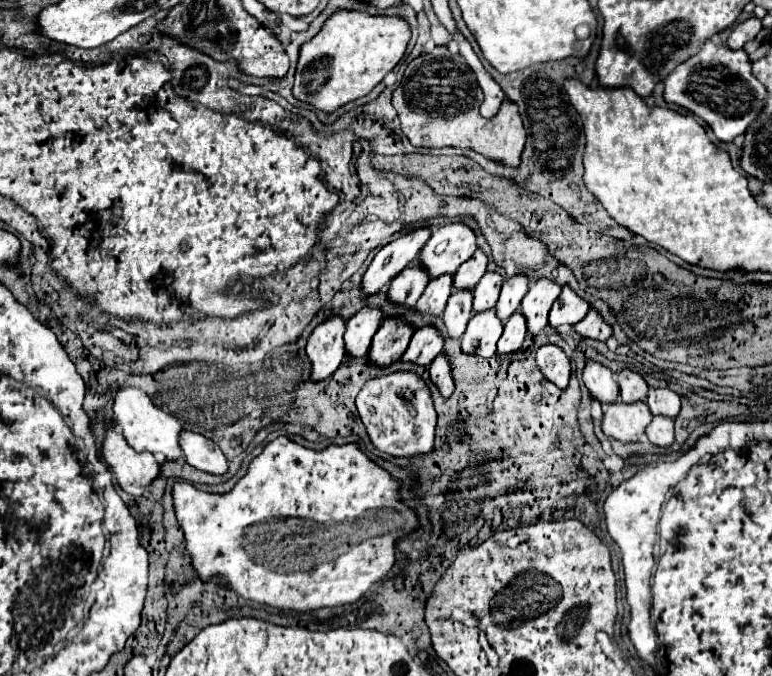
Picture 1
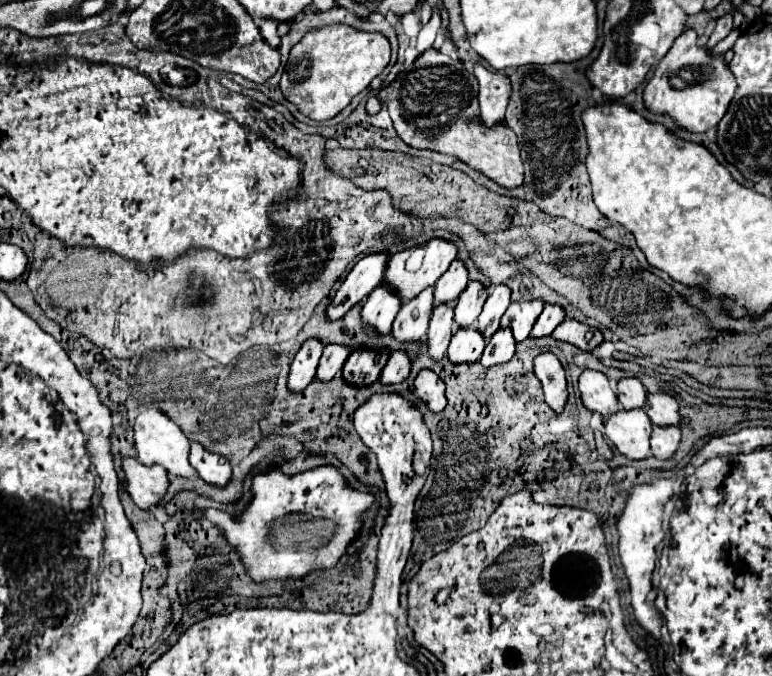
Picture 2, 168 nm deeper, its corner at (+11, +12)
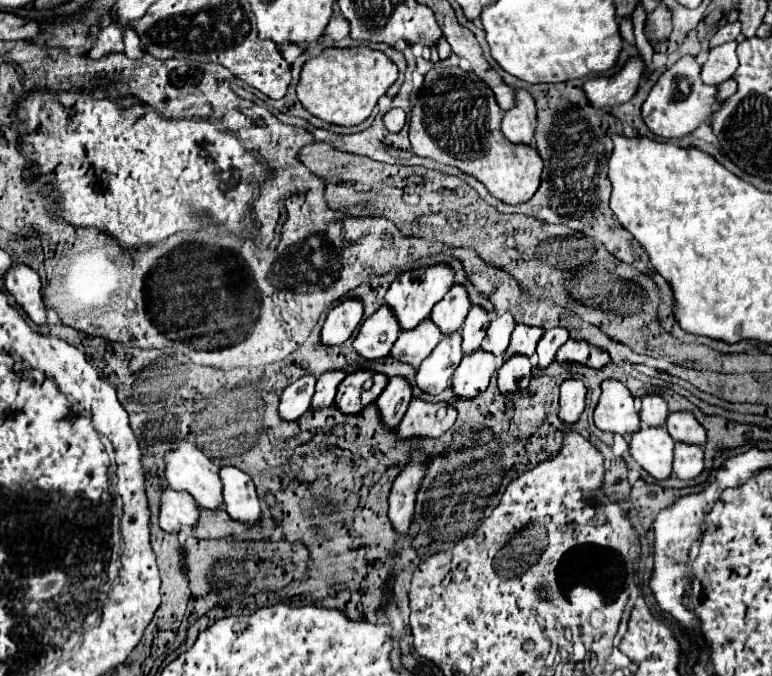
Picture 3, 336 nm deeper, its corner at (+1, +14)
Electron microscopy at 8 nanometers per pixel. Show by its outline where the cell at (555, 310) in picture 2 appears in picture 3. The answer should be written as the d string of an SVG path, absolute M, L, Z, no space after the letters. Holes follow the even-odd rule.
M554 327L550 331L544 331L542 339L538 341L538 349L536 349L536 355L538 355L538 369L546 369L554 357L556 357L556 351L568 341L568 331L566 329L560 329L560 327Z

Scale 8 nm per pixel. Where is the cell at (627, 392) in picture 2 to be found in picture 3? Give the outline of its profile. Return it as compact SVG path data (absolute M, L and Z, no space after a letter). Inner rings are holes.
M646 395L642 397L640 419L648 427L664 427L668 419L668 405L660 395Z

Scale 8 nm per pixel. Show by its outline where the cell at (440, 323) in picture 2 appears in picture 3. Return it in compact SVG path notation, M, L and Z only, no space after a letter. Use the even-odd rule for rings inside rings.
M452 333L452 337L442 337L436 349L422 361L416 373L416 385L430 395L442 393L446 387L450 387L450 377L460 359L460 333Z

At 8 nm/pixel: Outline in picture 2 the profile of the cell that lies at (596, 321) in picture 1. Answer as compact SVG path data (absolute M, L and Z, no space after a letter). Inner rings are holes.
M564 319L552 333L554 339L566 341L570 345L576 345L582 351L592 351L604 337L600 333L600 329L588 327L584 323L580 323L578 319Z

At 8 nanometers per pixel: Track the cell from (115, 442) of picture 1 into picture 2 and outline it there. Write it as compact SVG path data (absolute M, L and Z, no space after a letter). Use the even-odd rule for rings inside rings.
M122 457L122 469L124 469L124 483L126 491L134 499L134 503L142 509L148 509L152 505L158 505L162 495L168 487L166 469L160 465L146 467L136 457Z

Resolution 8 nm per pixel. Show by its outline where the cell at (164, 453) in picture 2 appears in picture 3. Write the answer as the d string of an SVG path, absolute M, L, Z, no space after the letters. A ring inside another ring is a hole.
M188 439L176 441L174 445L178 445L178 447L166 453L166 479L168 479L168 485L172 489L176 489L176 491L190 493L200 509L212 509L212 511L216 511L216 509L224 507L220 467L214 465L212 459L208 459L198 447L194 447L192 443L188 443Z

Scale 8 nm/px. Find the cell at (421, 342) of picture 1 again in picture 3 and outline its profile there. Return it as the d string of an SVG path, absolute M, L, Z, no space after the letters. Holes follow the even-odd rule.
M394 377L390 379L388 387L382 391L382 395L376 399L376 409L380 415L380 421L386 429L396 429L408 409L408 403L412 399L412 389L406 379Z

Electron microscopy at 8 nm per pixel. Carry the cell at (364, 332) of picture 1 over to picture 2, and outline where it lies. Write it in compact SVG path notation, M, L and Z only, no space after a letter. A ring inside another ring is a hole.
M328 343L320 357L316 377L318 379L334 379L334 375L342 373L342 367L344 367L344 361L348 359L348 355L350 355L348 347L340 347L338 343Z

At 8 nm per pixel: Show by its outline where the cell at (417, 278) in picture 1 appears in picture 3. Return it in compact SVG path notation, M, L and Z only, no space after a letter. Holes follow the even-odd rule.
M384 305L362 323L352 347L364 359L382 359L390 353L398 333L400 327L396 325L396 317L392 317L392 311Z

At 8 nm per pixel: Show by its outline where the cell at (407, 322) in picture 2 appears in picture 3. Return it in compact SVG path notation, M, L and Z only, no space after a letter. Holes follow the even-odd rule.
M424 319L416 329L412 329L412 333L400 333L390 351L390 357L400 363L408 363L418 371L420 363L432 353L432 349L438 345L440 339L442 337L440 333L436 333L432 321Z

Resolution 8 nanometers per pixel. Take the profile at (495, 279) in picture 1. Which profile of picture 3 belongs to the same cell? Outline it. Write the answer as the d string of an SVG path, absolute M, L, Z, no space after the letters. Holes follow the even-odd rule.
M474 305L462 325L462 353L470 355L480 349L480 343L488 329L488 315L482 307Z

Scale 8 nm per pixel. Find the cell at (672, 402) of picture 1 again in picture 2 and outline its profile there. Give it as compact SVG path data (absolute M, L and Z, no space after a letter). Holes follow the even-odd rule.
M648 393L644 411L654 425L678 425L678 403L668 393Z

